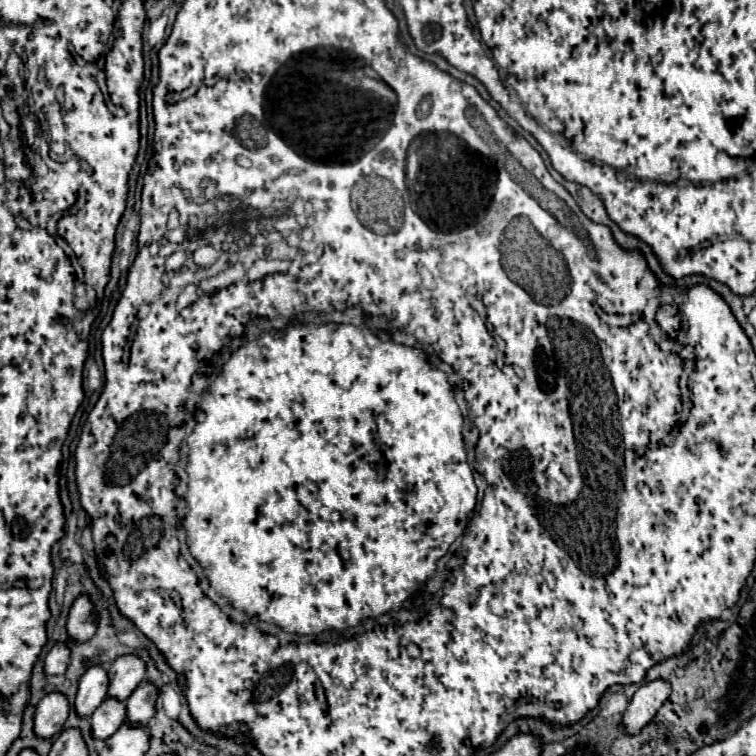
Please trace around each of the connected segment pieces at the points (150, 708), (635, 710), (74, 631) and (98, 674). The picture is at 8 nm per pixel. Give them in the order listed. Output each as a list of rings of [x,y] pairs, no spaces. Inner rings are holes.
[[[147,680],[141,682],[131,694],[131,698],[127,698],[125,702],[127,722],[131,726],[147,726],[149,720],[155,716],[155,698],[157,698],[155,686],[149,684]]]
[[[663,680],[643,684],[631,698],[627,710],[623,712],[623,730],[627,730],[627,734],[639,734],[639,730],[643,730],[643,726],[647,726],[651,718],[655,718],[657,710],[663,706],[669,692],[671,686]]]
[[[79,596],[67,618],[67,634],[75,642],[87,642],[95,634],[95,620],[93,620],[93,604],[87,596]]]
[[[91,666],[87,674],[79,680],[75,696],[75,712],[85,718],[91,716],[99,704],[107,698],[107,672],[101,666]]]

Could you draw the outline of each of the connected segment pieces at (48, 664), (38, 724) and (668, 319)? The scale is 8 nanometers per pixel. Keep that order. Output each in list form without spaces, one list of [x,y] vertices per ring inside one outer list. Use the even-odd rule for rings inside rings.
[[[55,644],[43,662],[43,672],[47,676],[49,674],[65,674],[67,662],[69,662],[69,648],[65,644]]]
[[[59,692],[47,694],[35,710],[35,722],[33,722],[35,736],[45,740],[57,736],[67,720],[67,714],[69,714],[67,698]]]
[[[661,306],[659,308],[659,324],[671,332],[671,330],[679,330],[679,322],[677,322],[677,308],[671,308],[671,306]]]

